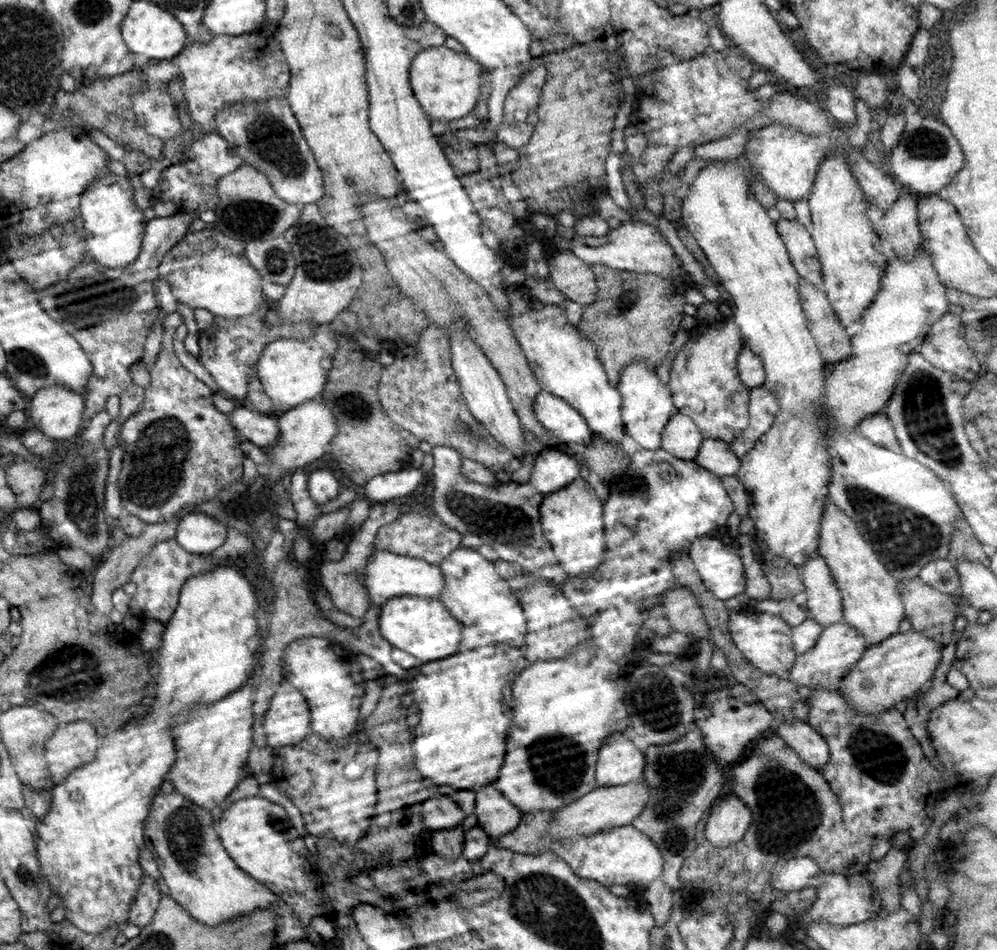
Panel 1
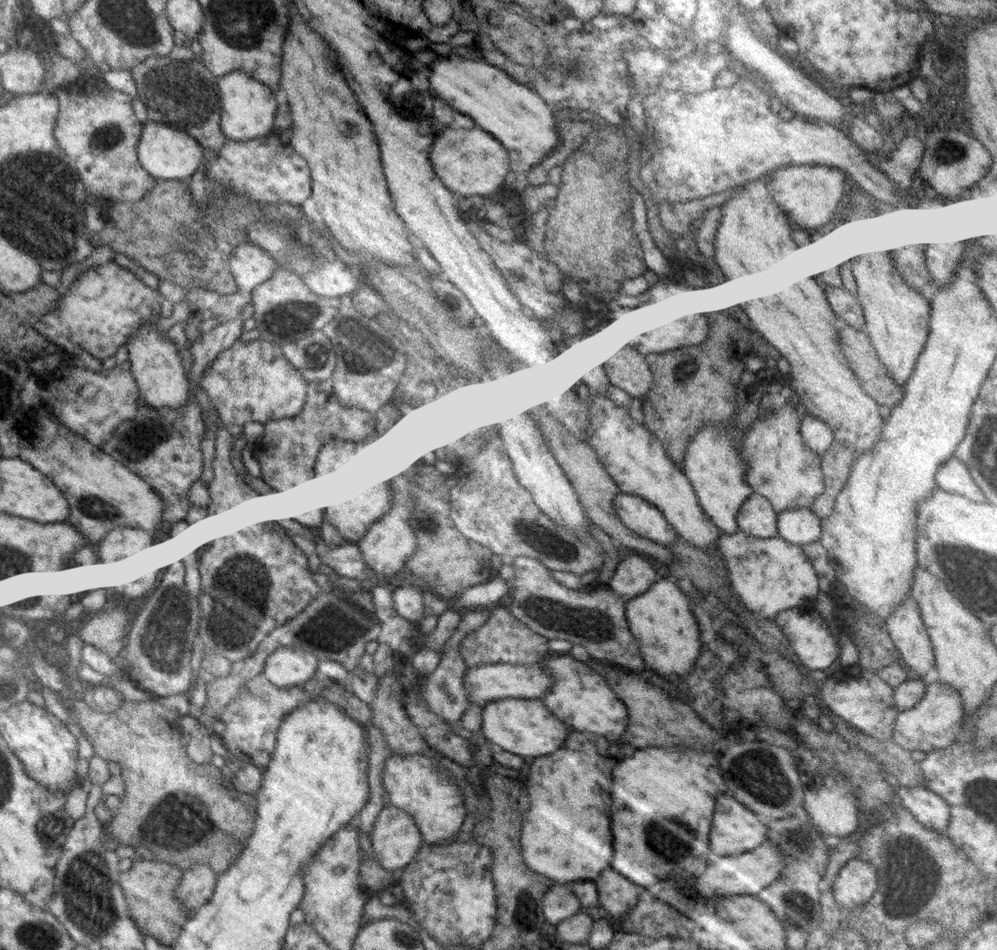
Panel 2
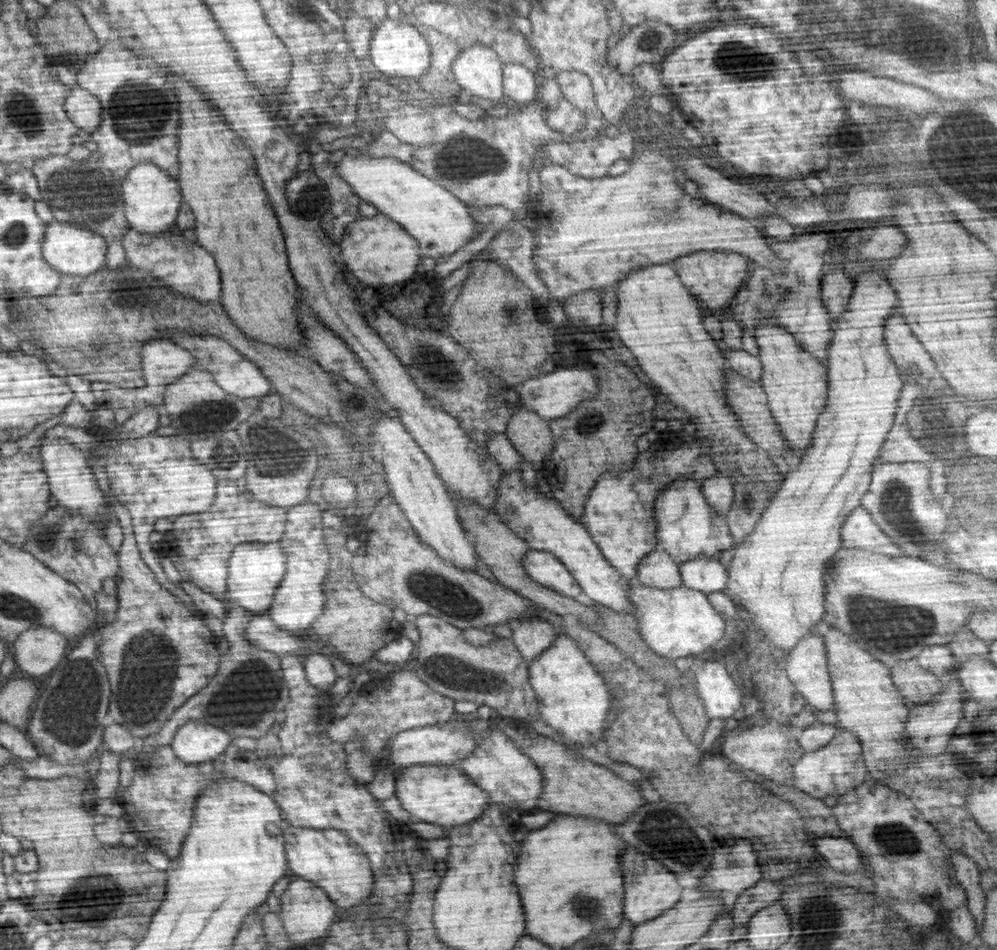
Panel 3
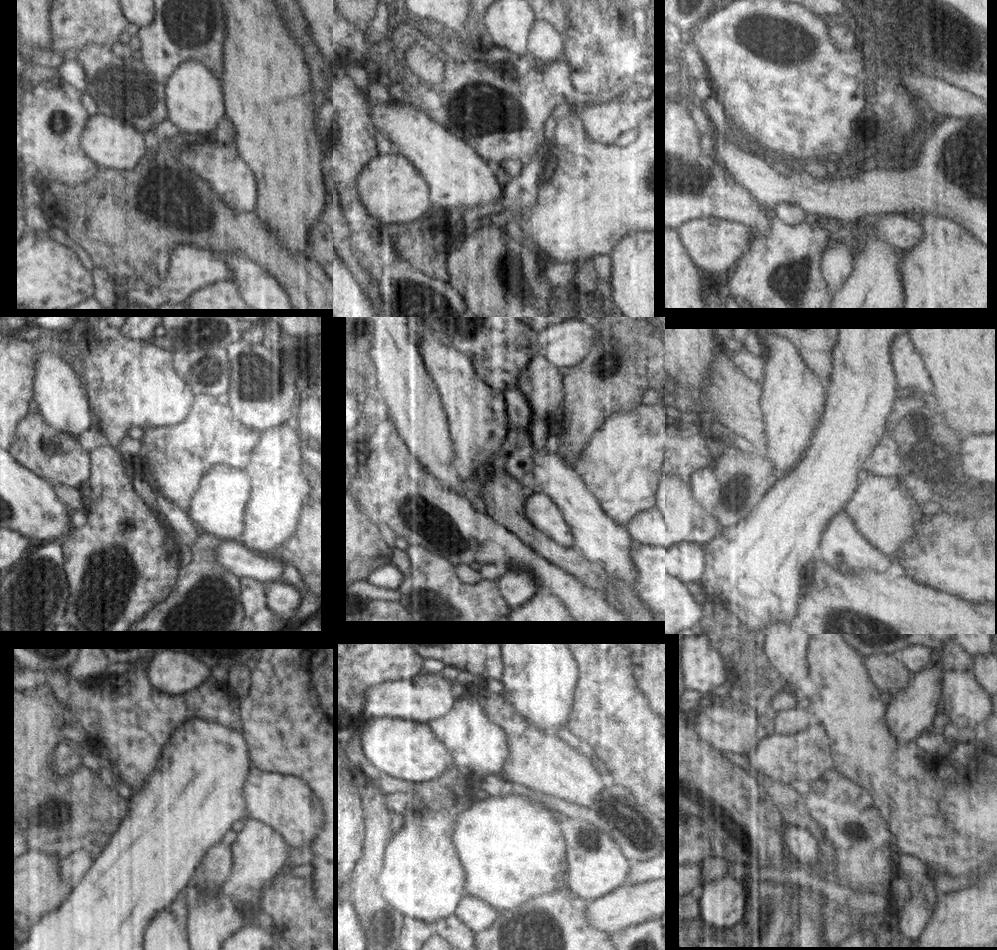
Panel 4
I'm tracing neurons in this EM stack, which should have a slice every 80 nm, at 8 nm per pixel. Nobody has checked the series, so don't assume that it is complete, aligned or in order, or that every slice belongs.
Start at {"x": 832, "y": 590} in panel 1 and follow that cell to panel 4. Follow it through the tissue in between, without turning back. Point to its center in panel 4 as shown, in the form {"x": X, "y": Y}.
{"x": 787, "y": 640}

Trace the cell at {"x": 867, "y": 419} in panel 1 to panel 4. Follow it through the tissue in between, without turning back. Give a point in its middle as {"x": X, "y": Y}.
{"x": 842, "y": 546}

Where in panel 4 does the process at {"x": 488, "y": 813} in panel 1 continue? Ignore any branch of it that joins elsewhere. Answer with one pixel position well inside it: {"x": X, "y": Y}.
{"x": 478, "y": 916}

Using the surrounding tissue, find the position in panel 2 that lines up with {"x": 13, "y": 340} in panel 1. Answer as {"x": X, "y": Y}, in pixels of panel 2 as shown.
{"x": 70, "y": 484}

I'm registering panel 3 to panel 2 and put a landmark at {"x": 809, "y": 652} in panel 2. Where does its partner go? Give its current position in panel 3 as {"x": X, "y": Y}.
{"x": 712, "y": 701}

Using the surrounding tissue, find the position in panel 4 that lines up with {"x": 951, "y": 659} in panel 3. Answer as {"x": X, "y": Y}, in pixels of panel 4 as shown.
{"x": 931, "y": 660}

